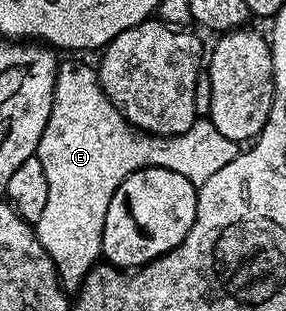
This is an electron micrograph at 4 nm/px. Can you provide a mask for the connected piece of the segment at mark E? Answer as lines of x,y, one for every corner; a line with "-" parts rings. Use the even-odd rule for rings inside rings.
82,58
66,60
59,63
52,110
35,152
48,179
48,203
44,206
44,214
40,214
36,231
48,258
52,258
56,266
59,285
66,290
77,290
81,288
82,279
90,269
99,263
104,214
108,214
108,202
128,174
141,168
167,168
176,170
176,174
184,174
184,178
188,178
188,182
195,186
201,186
208,182
208,178
212,178
212,174
216,174
216,170
228,166
228,162
238,156
240,148
235,141
224,138
224,134
220,134
220,130
216,130
208,118
195,119
194,125
179,136
154,136
151,132
134,127
104,94
93,63
85,64

